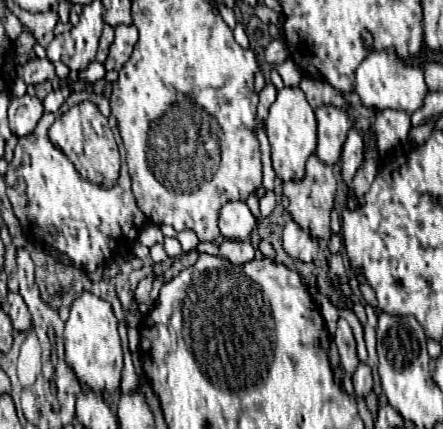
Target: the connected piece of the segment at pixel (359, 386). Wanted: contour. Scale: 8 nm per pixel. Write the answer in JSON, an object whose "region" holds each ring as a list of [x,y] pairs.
{"region":[[[360,363],[356,373],[352,375],[354,391],[358,397],[366,397],[372,391],[372,369],[366,363]]]}

